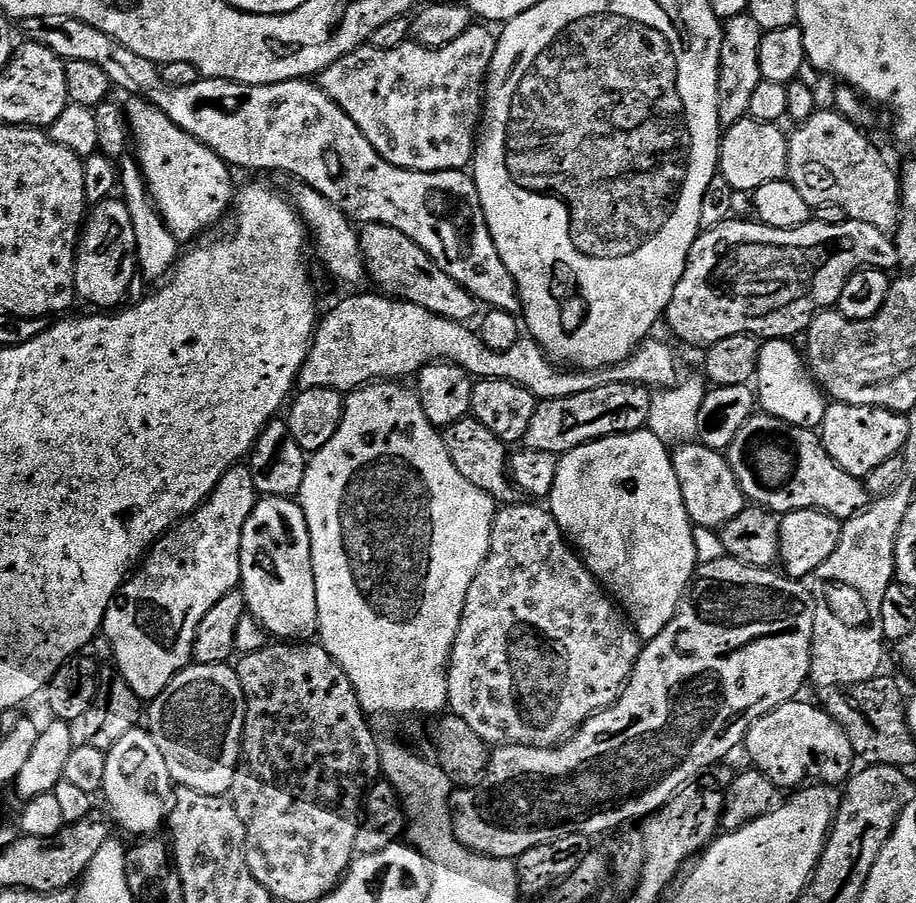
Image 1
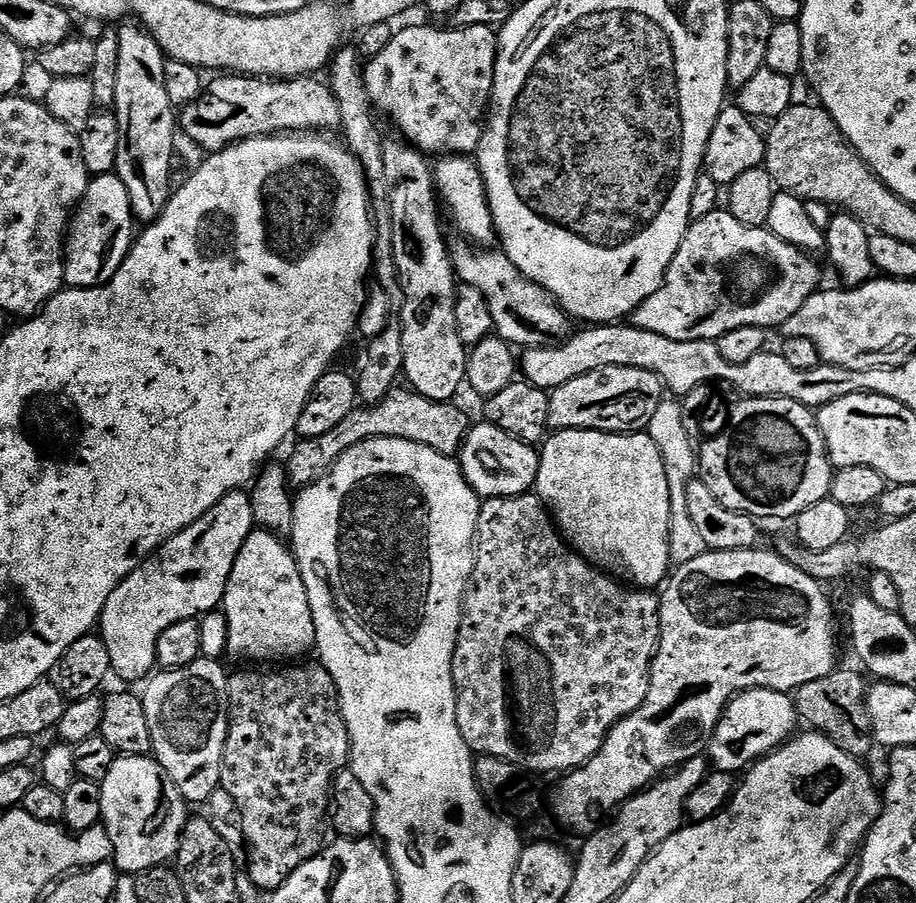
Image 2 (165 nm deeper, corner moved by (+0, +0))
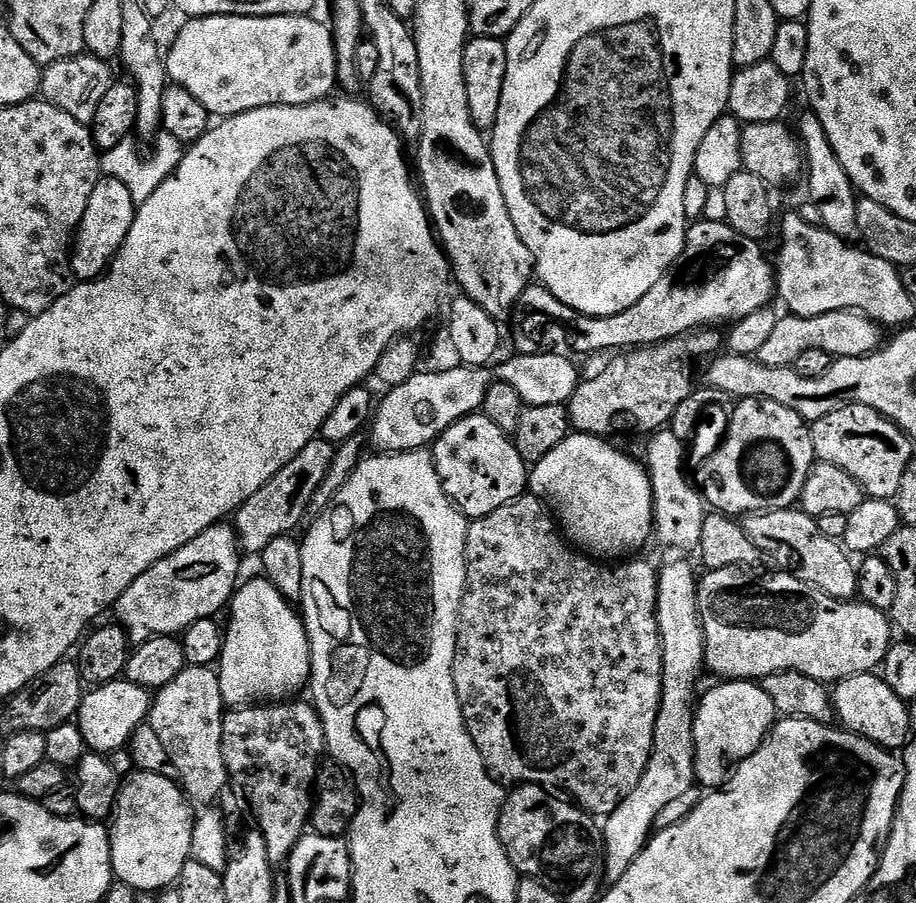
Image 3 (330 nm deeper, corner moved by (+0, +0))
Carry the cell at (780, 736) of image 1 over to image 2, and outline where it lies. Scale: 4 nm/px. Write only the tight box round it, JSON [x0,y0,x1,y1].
[707,688,797,773]

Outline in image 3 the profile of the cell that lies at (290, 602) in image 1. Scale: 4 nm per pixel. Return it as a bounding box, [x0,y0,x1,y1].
[218,578,312,706]

